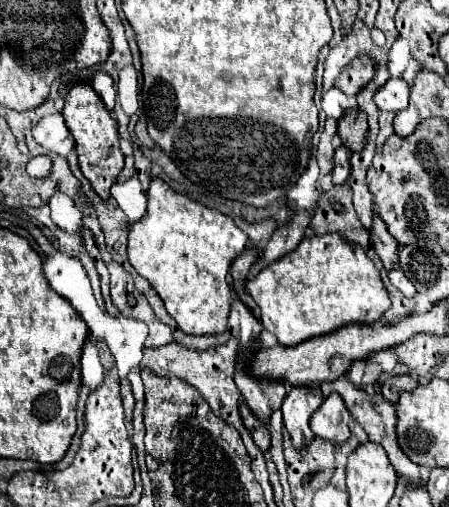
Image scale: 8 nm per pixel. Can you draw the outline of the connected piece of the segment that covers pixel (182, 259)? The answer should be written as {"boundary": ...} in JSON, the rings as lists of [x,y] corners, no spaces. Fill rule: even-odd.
{"boundary":[[[152,177],[148,187],[146,215],[130,225],[128,231],[128,259],[130,265],[150,281],[154,291],[166,305],[168,315],[178,323],[184,333],[210,335],[224,333],[228,325],[228,311],[232,303],[232,289],[228,283],[230,263],[244,251],[248,235],[234,225],[234,221],[210,207],[204,207],[176,191],[172,191],[160,177]]]}

